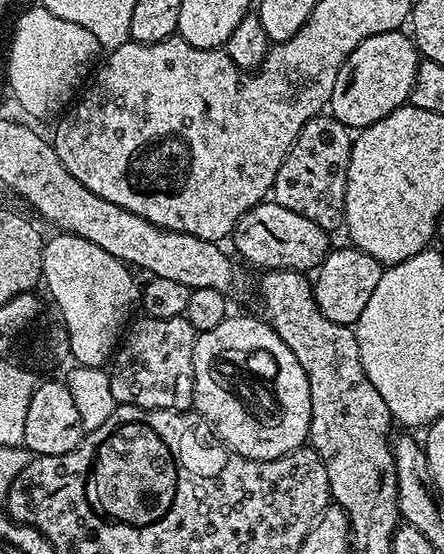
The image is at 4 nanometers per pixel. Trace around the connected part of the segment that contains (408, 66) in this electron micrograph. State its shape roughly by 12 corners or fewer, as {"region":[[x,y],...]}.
{"region":[[370,34],[337,72],[330,117],[358,132],[408,105],[412,35]]}

